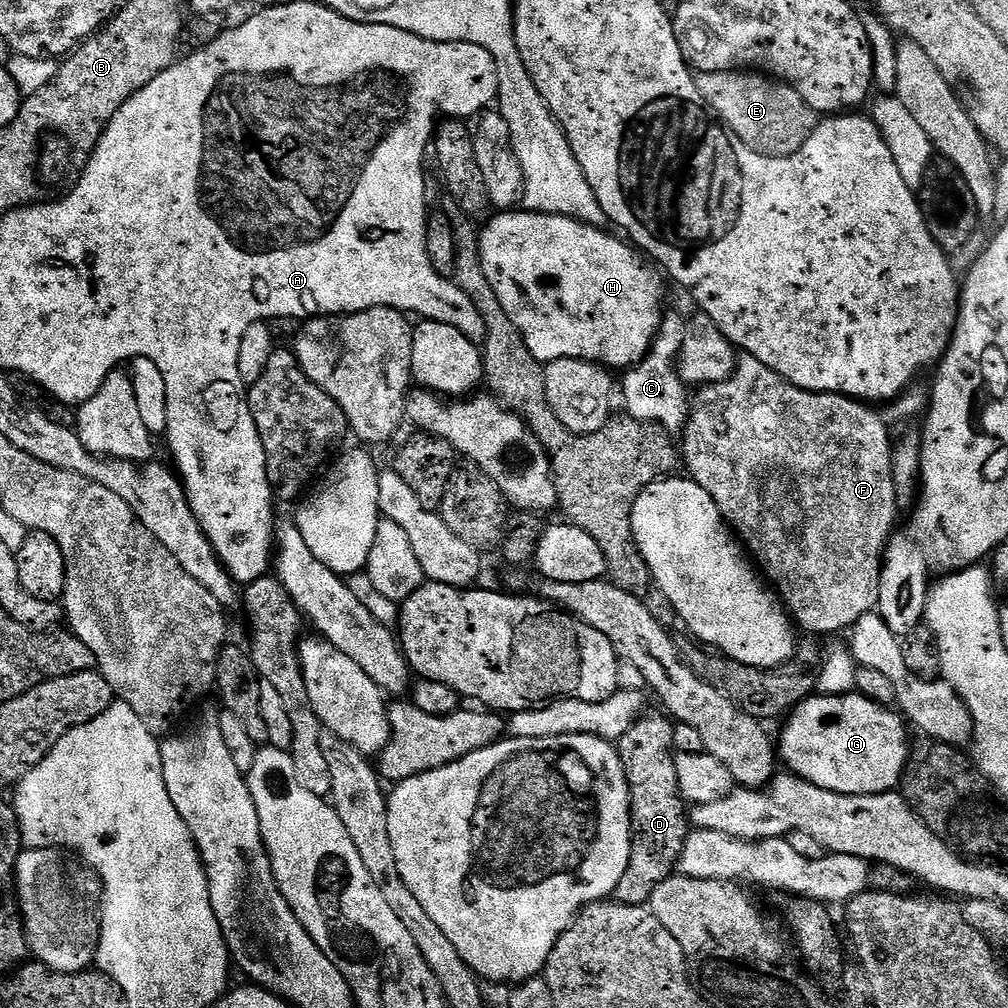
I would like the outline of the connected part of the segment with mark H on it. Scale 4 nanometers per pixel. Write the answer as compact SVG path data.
M504 210L496 215L498 216L494 217L479 233L482 270L486 274L490 286L494 286L494 294L498 294L498 302L502 302L502 310L506 310L510 322L514 322L514 326L520 331L520 336L532 357L541 362L561 360L562 358L593 360L594 363L603 364L609 370L617 370L616 368L627 370L632 365L640 363L640 359L647 354L648 347L652 345L652 339L660 331L662 313L666 308L664 284L660 281L661 273L651 263L644 264L645 257L631 243L625 242L623 239L620 241L618 237L603 232L605 229L595 224L584 224L581 220L574 218L527 210Z

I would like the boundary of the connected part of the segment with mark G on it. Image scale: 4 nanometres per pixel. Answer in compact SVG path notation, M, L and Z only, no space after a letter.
M812 694L788 712L784 721L786 722L780 732L780 740L778 736L778 756L791 775L822 790L851 796L882 794L893 791L899 785L910 751L910 728L899 711L859 694Z

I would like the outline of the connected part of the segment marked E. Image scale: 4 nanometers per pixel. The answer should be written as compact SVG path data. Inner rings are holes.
M759 71L696 72L694 79L701 101L707 105L710 112L717 116L715 119L727 128L743 147L751 152L757 152L760 156L773 156L774 158L792 156L804 145L806 138L810 138L813 128L818 123L817 113L812 111L812 107L804 101L802 94L798 94L798 90L794 90L783 80L761 74Z

